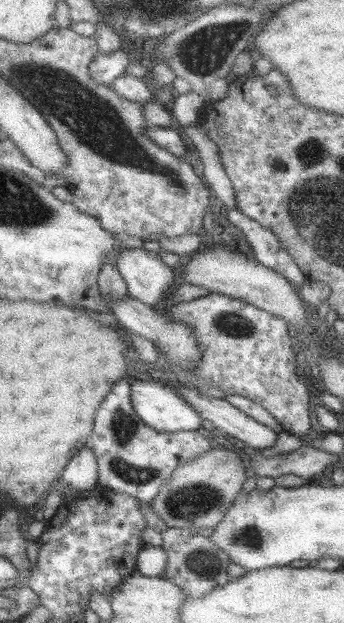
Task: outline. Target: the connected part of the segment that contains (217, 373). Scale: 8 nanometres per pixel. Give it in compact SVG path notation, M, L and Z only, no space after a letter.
M213 293L191 303L167 309L173 319L189 325L199 341L203 360L199 376L211 381L225 394L246 396L262 405L291 434L312 436L309 392L313 389L297 376L297 356L288 323L241 298Z

